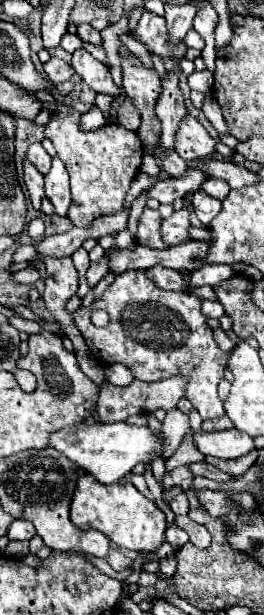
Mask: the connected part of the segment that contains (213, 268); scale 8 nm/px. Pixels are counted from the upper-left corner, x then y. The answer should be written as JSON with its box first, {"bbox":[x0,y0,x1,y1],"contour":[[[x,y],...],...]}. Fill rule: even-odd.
{"bbox":[189,264,235,286],"contour":[[[207,264],[205,268],[199,268],[197,272],[191,272],[189,284],[191,286],[203,286],[203,284],[217,286],[223,280],[229,280],[231,276],[235,276],[231,266],[227,266],[227,264]]]}

